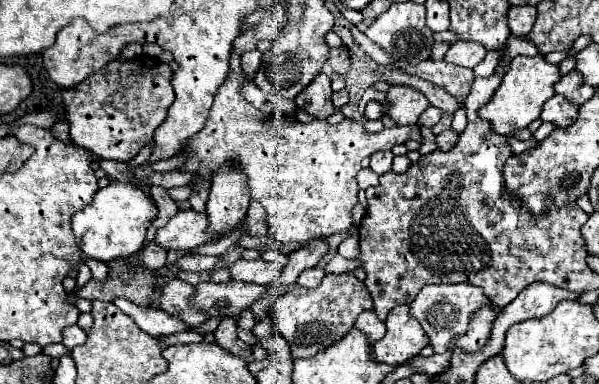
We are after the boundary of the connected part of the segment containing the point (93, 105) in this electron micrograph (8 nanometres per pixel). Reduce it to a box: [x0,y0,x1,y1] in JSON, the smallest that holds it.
[62,56,174,162]

